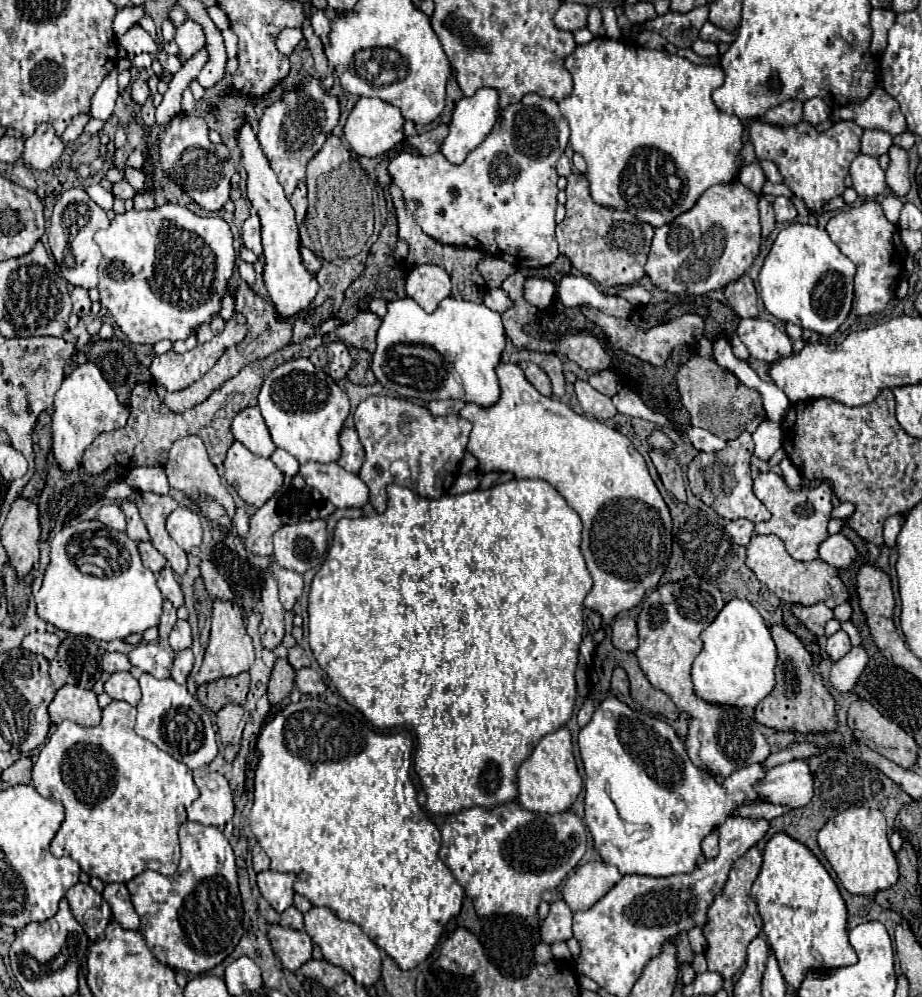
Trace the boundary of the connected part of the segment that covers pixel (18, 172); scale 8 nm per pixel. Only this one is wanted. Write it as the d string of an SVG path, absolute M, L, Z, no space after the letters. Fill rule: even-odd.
M17 162L17 164L9 170L9 180L15 182L15 184L19 184L19 186L23 186L23 188L27 188L27 190L33 190L33 192L35 192L35 188L37 188L33 170L31 170L29 166L25 166L23 162Z

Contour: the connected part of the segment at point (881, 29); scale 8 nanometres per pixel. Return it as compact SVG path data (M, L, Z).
M873 8L871 10L871 52L883 54L887 46L889 28L895 22L895 12L891 8Z

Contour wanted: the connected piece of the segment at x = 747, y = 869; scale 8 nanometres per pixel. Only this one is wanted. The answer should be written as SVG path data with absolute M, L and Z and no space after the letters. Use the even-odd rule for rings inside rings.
M749 848L741 858L737 858L733 862L731 872L729 872L729 880L723 888L723 894L715 898L713 906L709 908L709 922L703 926L703 934L709 942L709 950L705 952L709 970L721 974L723 978L733 978L741 970L741 966L747 958L749 942L755 936L759 936L761 928L763 928L757 906L755 906L753 898L749 896L751 884L757 878L757 860L761 866L761 860L763 860L761 852L757 852L757 848Z

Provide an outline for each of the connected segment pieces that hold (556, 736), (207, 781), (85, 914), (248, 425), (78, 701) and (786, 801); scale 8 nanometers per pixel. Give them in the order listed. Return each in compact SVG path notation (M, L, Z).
M559 728L547 736L541 738L541 742L535 746L533 754L519 766L517 772L519 778L519 798L517 802L531 810L531 812L563 812L573 806L577 800L583 780L577 770L577 762L573 756L573 744L571 744L571 732L567 728Z
M209 772L205 776L197 776L195 784L201 796L187 808L189 820L225 828L225 824L233 818L233 792L225 776L219 772Z
M77 882L67 892L67 900L75 920L83 926L89 940L99 940L105 934L107 924L111 922L111 908L89 884Z
M257 406L245 408L233 418L233 434L235 434L235 440L245 444L257 456L269 458L275 450L275 444L269 436L269 430Z
M61 686L49 704L49 716L55 724L71 720L79 726L97 726L101 722L97 694L77 686Z
M791 760L767 770L755 792L761 802L801 808L813 796L813 774L803 760Z

